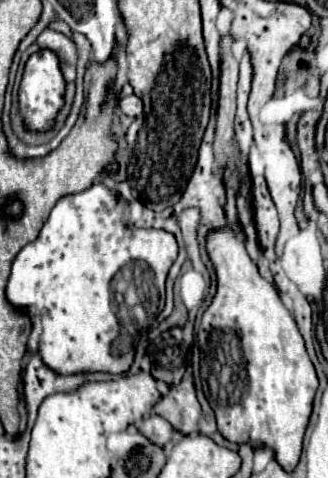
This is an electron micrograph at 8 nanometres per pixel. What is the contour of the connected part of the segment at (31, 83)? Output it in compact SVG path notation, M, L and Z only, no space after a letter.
M52 50L34 52L24 66L24 74L18 90L18 112L24 120L26 130L30 132L52 130L54 120L64 106L64 92L66 92L66 80L62 76L58 56Z

